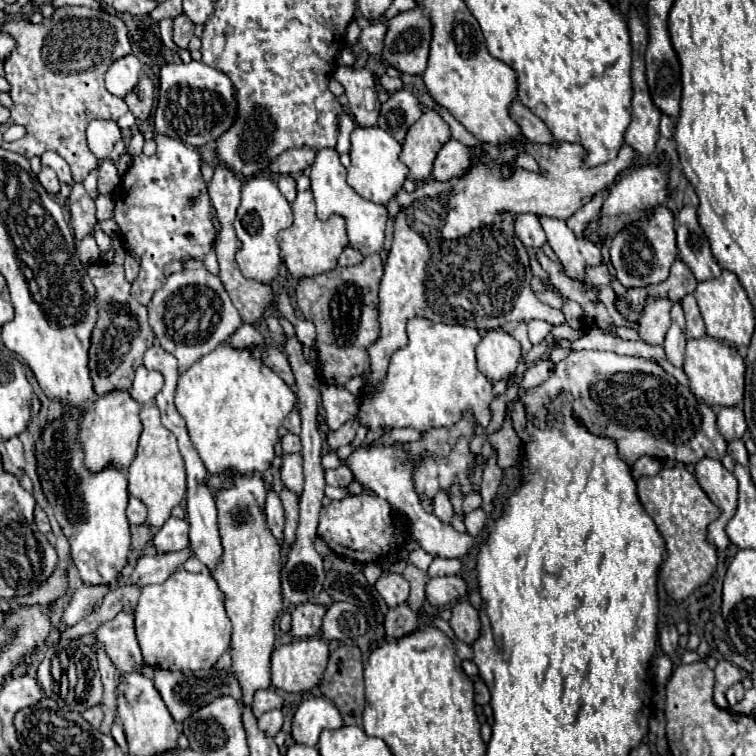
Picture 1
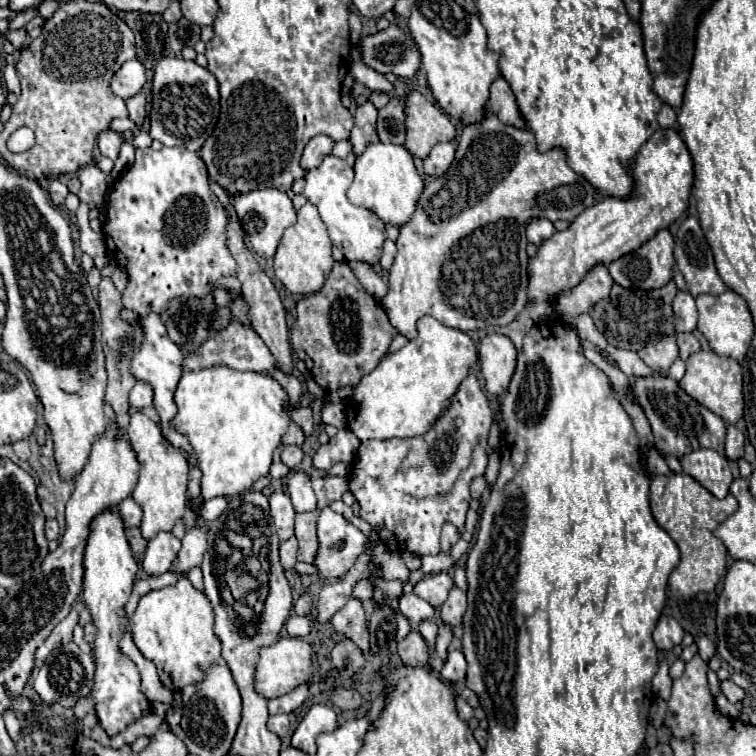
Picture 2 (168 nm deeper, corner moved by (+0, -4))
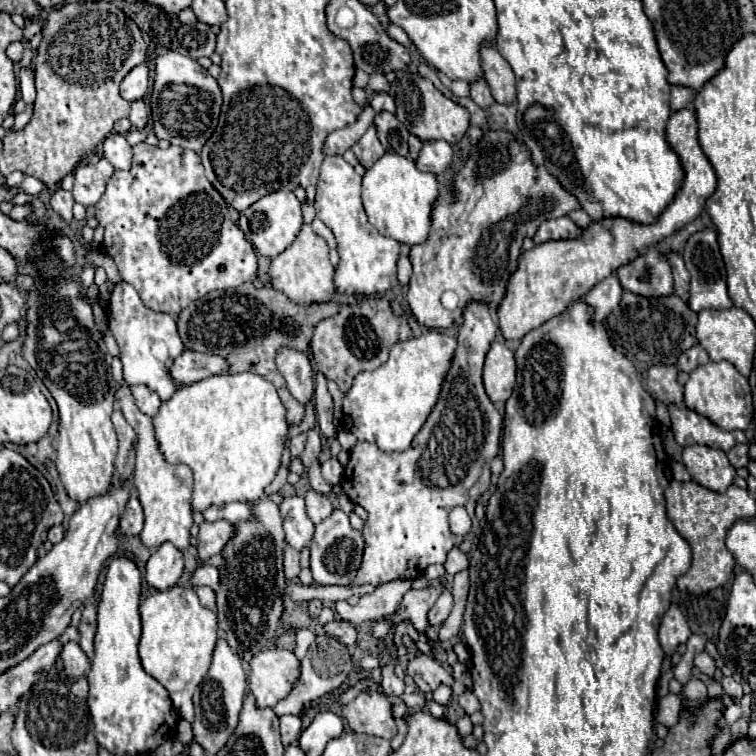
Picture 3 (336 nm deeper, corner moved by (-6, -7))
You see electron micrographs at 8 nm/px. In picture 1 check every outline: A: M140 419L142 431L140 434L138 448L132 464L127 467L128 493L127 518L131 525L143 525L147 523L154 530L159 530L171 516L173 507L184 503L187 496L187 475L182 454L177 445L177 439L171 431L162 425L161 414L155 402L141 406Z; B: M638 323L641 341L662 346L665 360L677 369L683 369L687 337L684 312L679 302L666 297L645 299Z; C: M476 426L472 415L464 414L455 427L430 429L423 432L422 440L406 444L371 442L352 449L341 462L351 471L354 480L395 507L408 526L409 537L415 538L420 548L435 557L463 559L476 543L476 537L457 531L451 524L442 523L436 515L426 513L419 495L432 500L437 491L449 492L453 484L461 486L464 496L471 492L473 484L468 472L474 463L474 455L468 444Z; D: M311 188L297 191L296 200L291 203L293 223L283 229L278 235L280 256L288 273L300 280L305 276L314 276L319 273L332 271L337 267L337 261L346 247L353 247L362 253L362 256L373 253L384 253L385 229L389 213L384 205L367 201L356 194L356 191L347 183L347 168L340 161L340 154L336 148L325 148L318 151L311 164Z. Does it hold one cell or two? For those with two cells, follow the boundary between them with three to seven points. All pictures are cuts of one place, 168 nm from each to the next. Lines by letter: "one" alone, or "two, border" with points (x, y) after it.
A: two, border (130, 497), (137, 498), (144, 505), (147, 522)
B: two, border (673, 302), (669, 310), (670, 324), (661, 342), (662, 345)
C: two, border (405, 444), (421, 457), (414, 473), (414, 487), (419, 494)
D: two, border (311, 188), (316, 215), (324, 219), (333, 213), (339, 214), (345, 221), (349, 245)

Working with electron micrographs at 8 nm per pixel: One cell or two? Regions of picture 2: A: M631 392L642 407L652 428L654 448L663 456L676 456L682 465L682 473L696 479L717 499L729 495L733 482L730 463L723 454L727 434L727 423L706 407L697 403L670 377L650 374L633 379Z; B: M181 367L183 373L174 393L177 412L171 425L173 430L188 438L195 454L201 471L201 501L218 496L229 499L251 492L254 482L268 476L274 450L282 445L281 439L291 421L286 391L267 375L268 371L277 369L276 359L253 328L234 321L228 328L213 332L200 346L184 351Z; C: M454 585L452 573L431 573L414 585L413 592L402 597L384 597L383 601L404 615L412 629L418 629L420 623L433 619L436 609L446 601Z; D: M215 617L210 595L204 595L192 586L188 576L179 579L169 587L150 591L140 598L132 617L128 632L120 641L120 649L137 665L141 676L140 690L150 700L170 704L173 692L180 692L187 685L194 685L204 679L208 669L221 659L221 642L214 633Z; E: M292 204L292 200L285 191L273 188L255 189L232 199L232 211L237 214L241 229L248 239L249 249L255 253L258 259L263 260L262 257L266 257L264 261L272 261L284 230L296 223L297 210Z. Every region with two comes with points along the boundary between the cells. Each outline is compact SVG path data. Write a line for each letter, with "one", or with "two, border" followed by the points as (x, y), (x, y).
A: two, border (722, 454), (713, 448), (702, 447), (688, 451), (679, 459)
B: two, border (183, 372), (223, 364), (237, 370), (248, 370), (266, 374)
C: two, border (413, 591), (416, 595), (437, 607)
D: two, border (128, 630), (135, 646), (155, 666), (159, 680), (172, 692)
E: one

